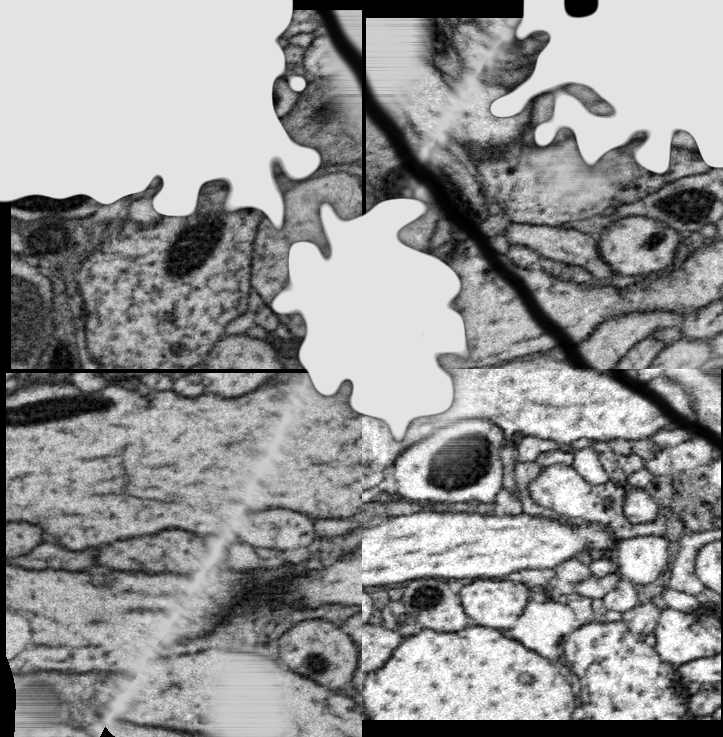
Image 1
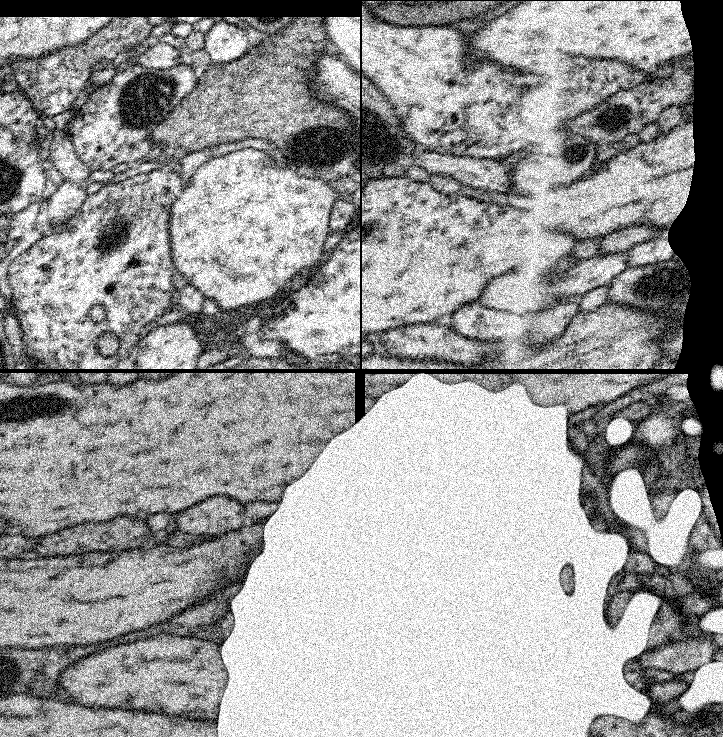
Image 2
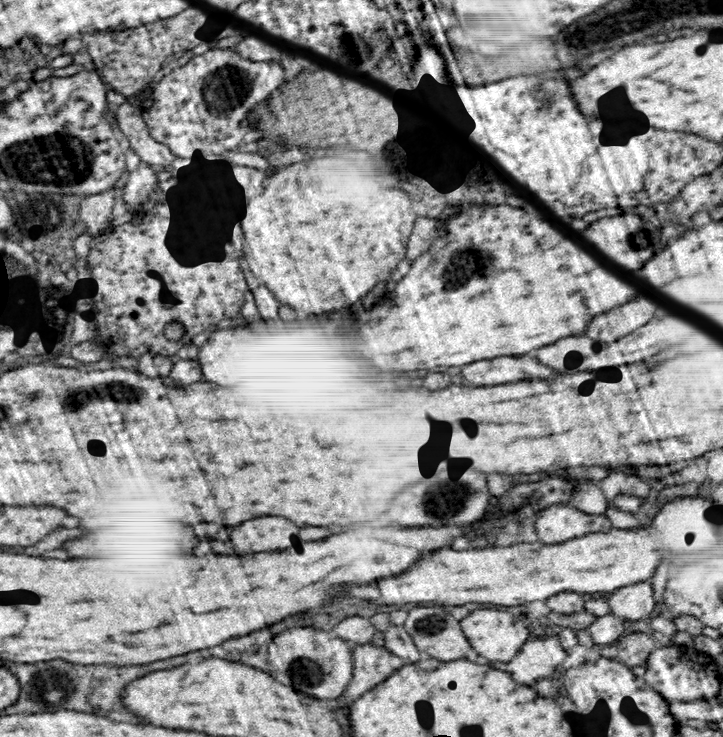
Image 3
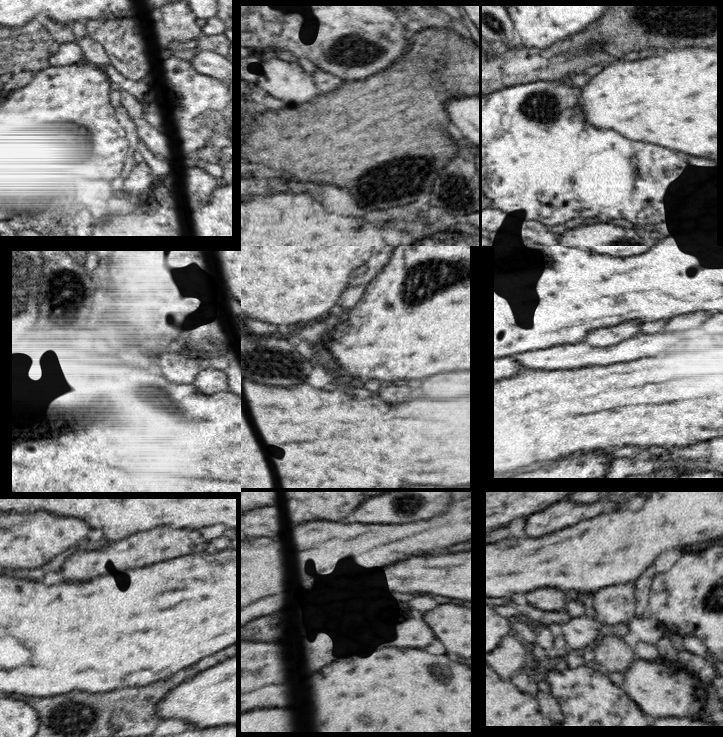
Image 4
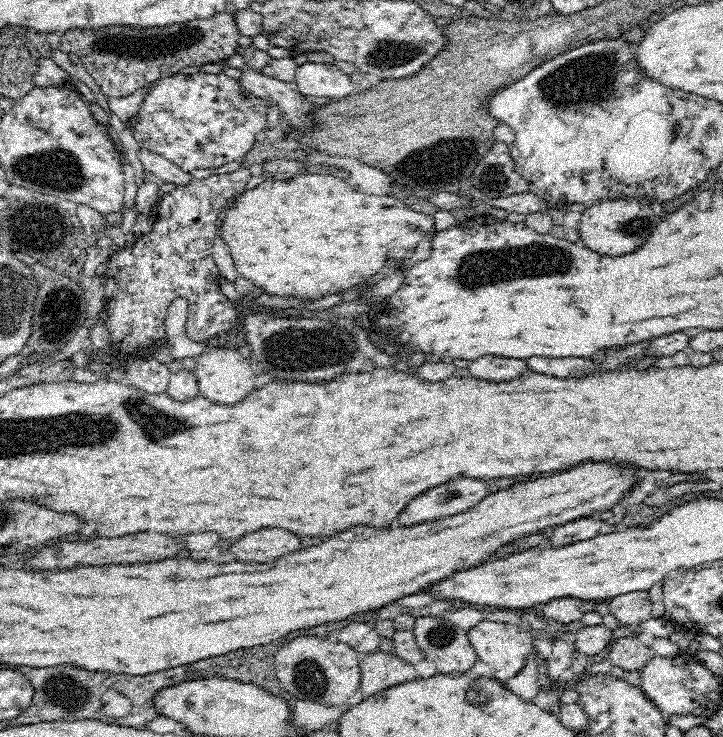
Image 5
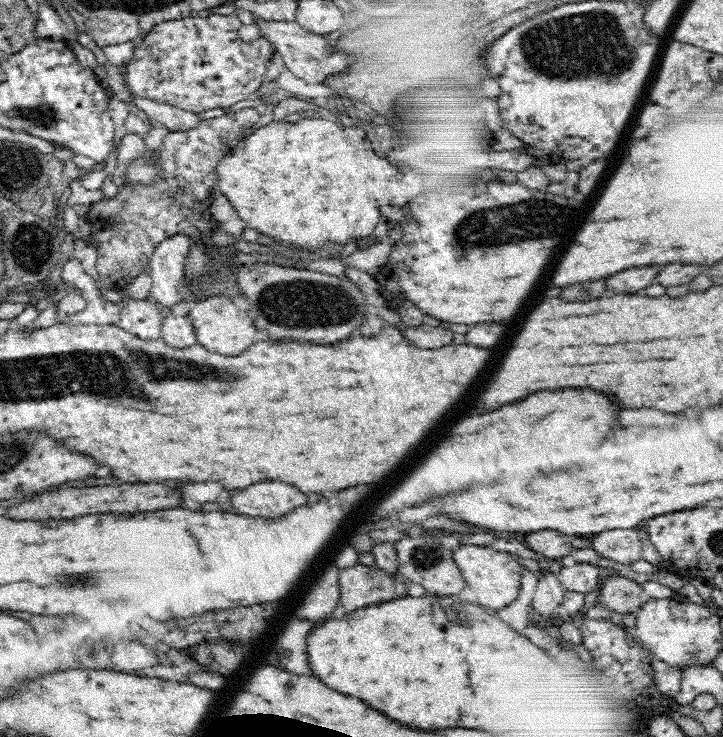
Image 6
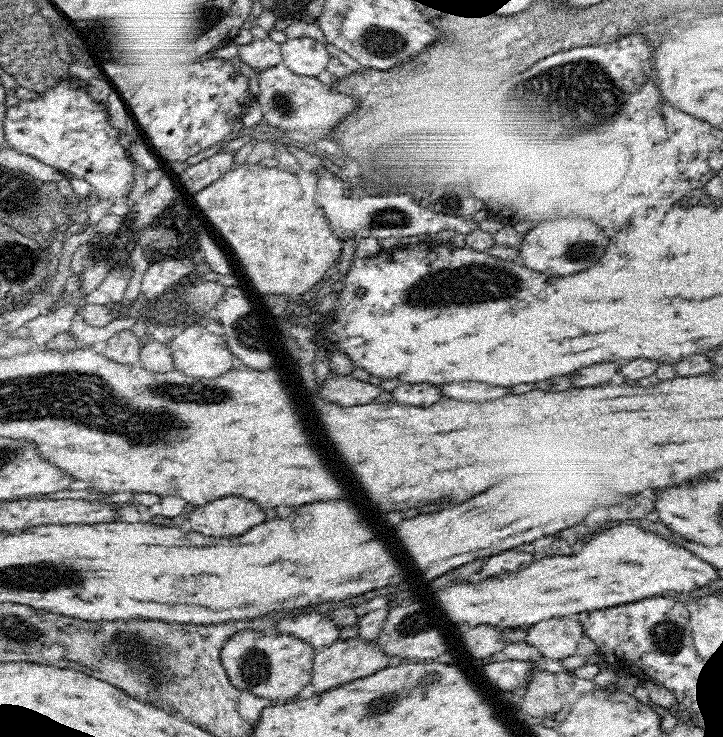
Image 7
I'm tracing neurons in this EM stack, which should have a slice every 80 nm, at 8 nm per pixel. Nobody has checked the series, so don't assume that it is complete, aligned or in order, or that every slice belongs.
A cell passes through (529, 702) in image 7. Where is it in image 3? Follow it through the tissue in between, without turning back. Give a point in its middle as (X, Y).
(634, 650)

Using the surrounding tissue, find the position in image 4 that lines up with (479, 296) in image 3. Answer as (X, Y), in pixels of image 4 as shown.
(436, 309)

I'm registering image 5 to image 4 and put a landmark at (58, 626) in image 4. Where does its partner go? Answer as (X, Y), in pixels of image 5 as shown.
(42, 605)

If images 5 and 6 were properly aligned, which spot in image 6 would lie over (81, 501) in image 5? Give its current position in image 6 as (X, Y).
(83, 445)

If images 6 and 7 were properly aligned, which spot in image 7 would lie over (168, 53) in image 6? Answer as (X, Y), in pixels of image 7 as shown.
(157, 101)

